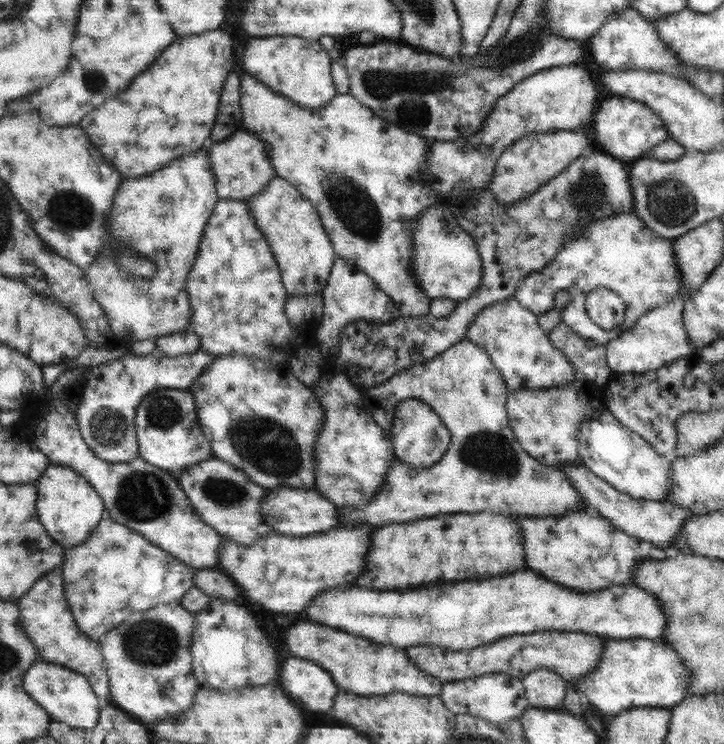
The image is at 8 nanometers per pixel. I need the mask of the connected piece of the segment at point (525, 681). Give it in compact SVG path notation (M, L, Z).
M532 670L521 681L530 706L562 710L568 683L555 672Z

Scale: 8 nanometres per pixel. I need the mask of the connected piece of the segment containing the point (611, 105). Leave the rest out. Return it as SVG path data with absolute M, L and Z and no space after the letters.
M611 96L600 102L589 126L594 130L590 135L593 143L598 146L596 150L619 161L640 159L647 156L656 145L668 140L668 134L660 118L652 112L652 109L628 97Z

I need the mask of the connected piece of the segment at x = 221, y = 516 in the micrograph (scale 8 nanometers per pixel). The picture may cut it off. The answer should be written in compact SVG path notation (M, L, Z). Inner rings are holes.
M212 456L184 470L178 480L198 516L219 532L222 538L250 546L273 531L273 527L267 523L261 513L269 489L252 482L244 472L234 468L228 461Z

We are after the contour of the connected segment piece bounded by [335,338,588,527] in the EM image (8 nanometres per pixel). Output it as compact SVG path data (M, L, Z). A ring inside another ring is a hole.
M464 338L460 342L455 342L450 348L447 348L444 352L440 353L438 356L426 360L424 362L413 364L405 370L400 371L398 374L392 375L389 380L382 382L382 384L365 390L363 395L363 400L366 402L369 412L374 417L376 424L379 424L385 433L391 438L391 419L398 402L403 402L406 399L417 398L429 404L434 412L442 419L444 426L449 430L451 434L451 441L448 450L444 453L444 456L436 464L429 466L428 468L416 468L411 465L404 464L397 459L397 456L393 454L393 460L389 464L389 469L387 472L387 480L385 480L385 485L381 488L381 491L373 498L369 500L363 506L343 506L338 508L339 510L339 523L335 527L343 527L344 525L370 525L371 527L381 527L390 523L405 523L408 521L414 521L418 519L423 519L426 517L432 517L436 515L457 513L457 512L480 512L480 511L490 511L500 514L508 514L516 516L518 514L525 514L525 516L560 516L561 514L566 514L567 512L574 512L575 510L581 510L588 508L585 506L585 500L579 495L577 488L571 483L571 480L566 476L566 473L560 467L549 467L548 465L542 464L535 458L532 458L517 441L514 436L510 425L508 424L507 412L505 409L505 404L508 398L507 385L500 374L500 371L494 366L494 363L490 360L489 354L479 345L470 342L468 339Z

